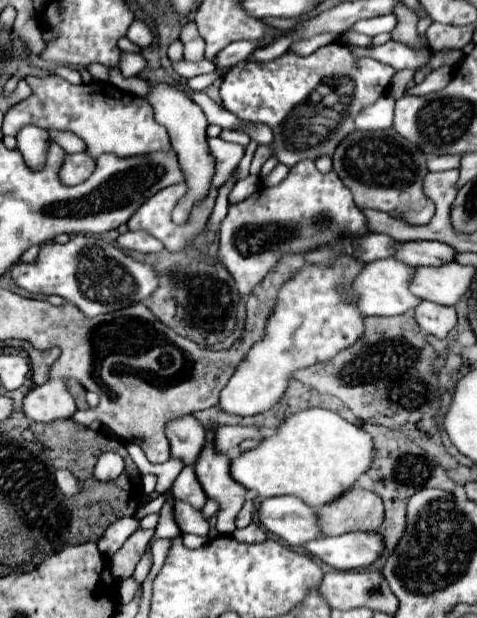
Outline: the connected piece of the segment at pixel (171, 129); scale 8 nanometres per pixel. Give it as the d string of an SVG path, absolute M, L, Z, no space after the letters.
M155 83L151 85L149 93L147 93L147 101L153 107L155 113L155 121L159 125L163 125L171 137L171 147L175 149L181 169L185 173L185 183L189 187L187 195L183 197L183 201L175 207L173 211L173 221L175 223L185 223L189 217L191 207L201 201L201 197L205 197L205 193L209 193L211 189L211 179L213 179L213 157L209 157L207 151L207 119L205 113L201 111L201 107L197 103L193 103L185 91L169 85L169 83Z

